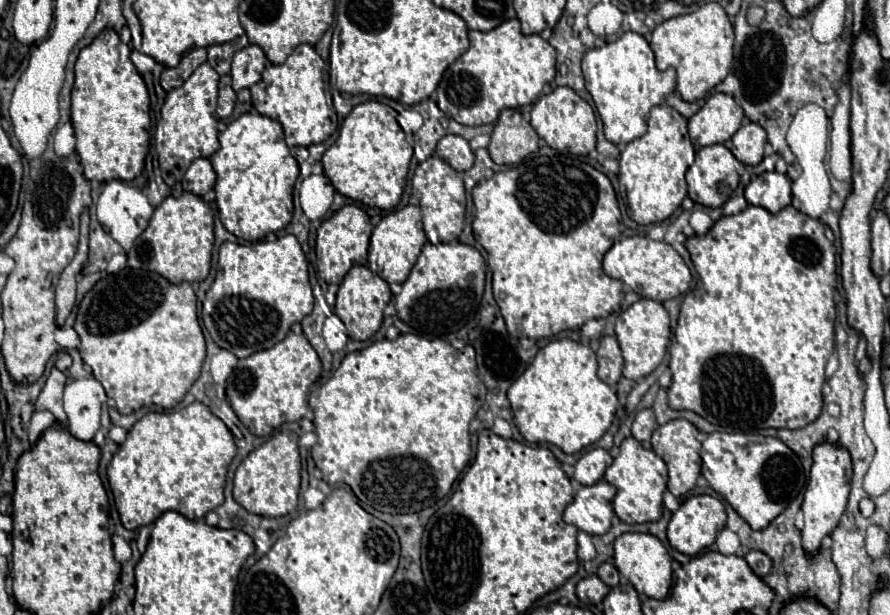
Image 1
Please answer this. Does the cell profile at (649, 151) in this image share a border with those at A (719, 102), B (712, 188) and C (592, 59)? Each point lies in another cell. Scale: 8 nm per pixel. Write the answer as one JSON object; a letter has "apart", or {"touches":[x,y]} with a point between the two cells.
{"A":{"touches":[689,136]},"B":{"touches":[688,170]},"C":{"touches":[646,124]}}

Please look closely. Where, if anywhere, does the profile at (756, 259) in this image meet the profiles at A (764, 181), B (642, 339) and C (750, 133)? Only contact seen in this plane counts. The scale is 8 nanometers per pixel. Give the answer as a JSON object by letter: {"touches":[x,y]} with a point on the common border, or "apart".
{"A":{"touches":[767,209]},"B":{"touches":[668,344]},"C":"apart"}

